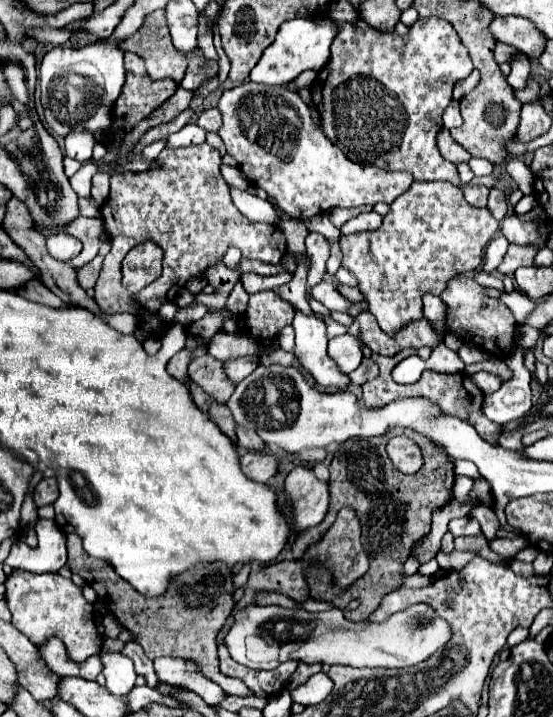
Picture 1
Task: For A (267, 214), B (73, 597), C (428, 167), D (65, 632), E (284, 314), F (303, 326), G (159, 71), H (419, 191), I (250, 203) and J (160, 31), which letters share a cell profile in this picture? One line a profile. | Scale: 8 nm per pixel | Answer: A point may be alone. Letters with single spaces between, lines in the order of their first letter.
A I
B D
C
E
F
G J
H

